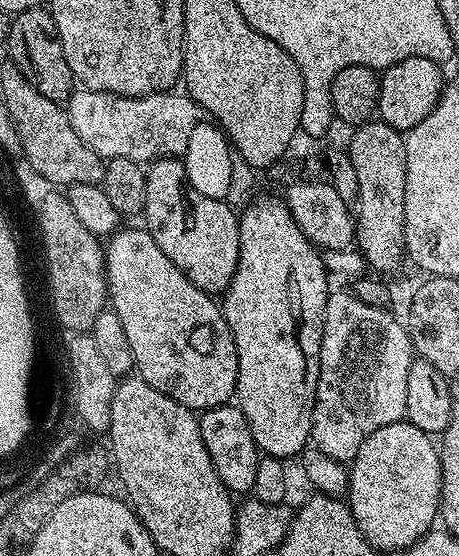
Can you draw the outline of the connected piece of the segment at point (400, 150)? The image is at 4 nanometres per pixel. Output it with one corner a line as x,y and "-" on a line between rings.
371,120
353,131
348,146
352,168
356,170
359,185
356,199
356,246
366,259
371,271
387,276
404,262
404,184
406,183
406,139
403,131
392,128
387,122

